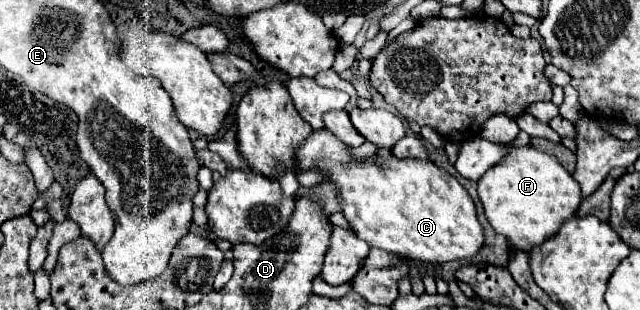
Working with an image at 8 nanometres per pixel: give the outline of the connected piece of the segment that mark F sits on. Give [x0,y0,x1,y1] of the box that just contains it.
[477,145,583,251]

